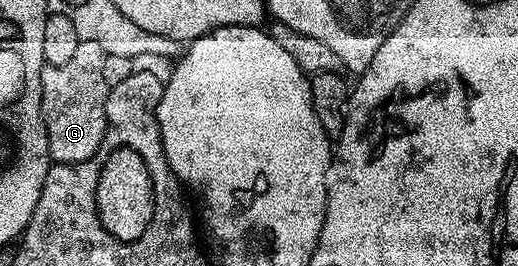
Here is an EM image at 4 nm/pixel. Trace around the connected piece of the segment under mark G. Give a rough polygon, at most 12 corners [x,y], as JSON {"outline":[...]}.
{"outline":[[99,43],[41,70],[56,164],[91,159],[109,130]]}

